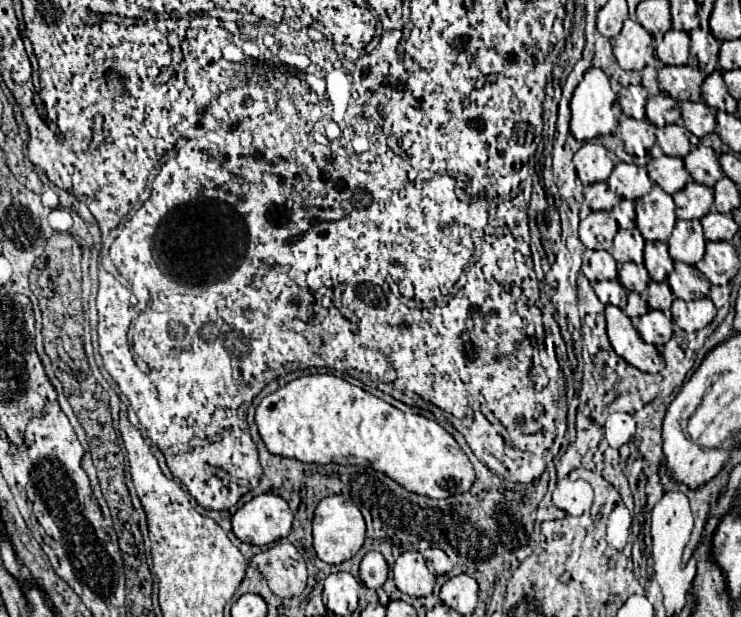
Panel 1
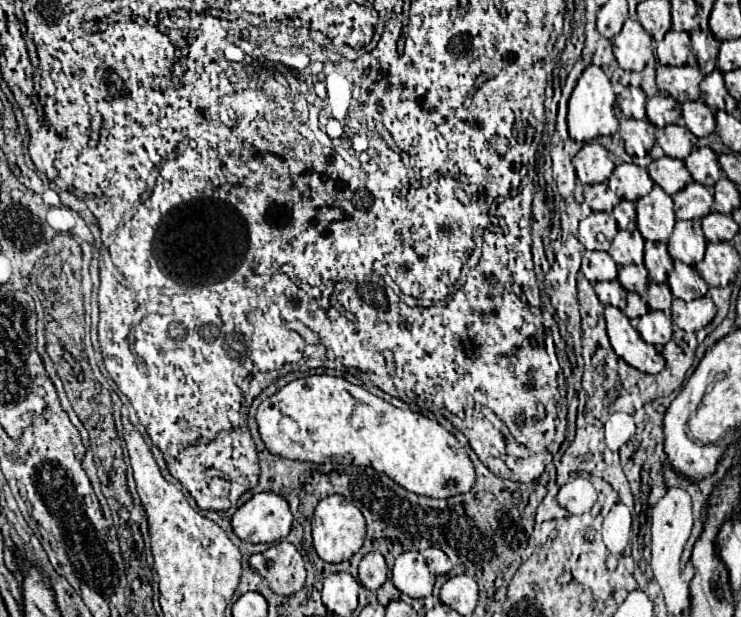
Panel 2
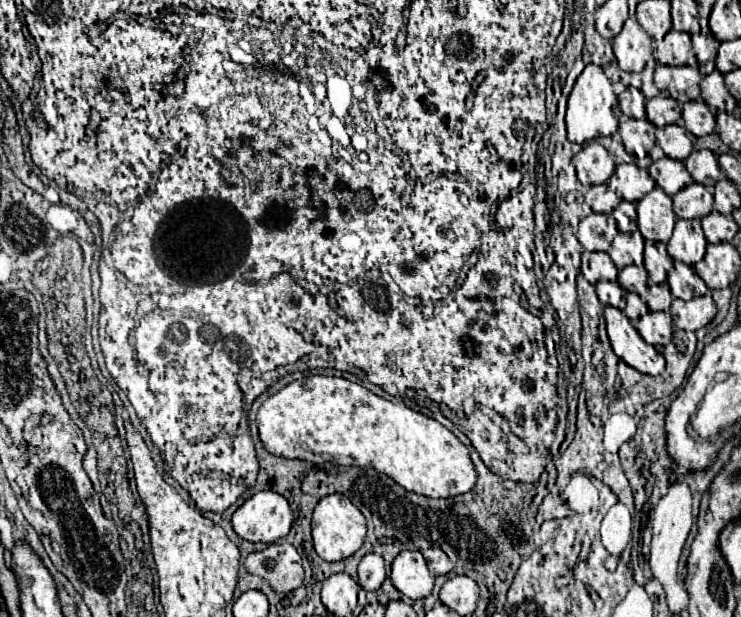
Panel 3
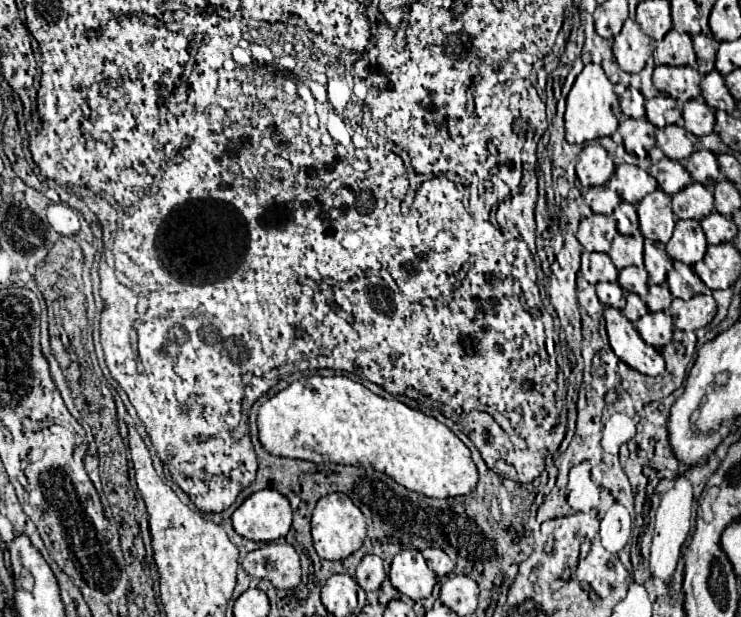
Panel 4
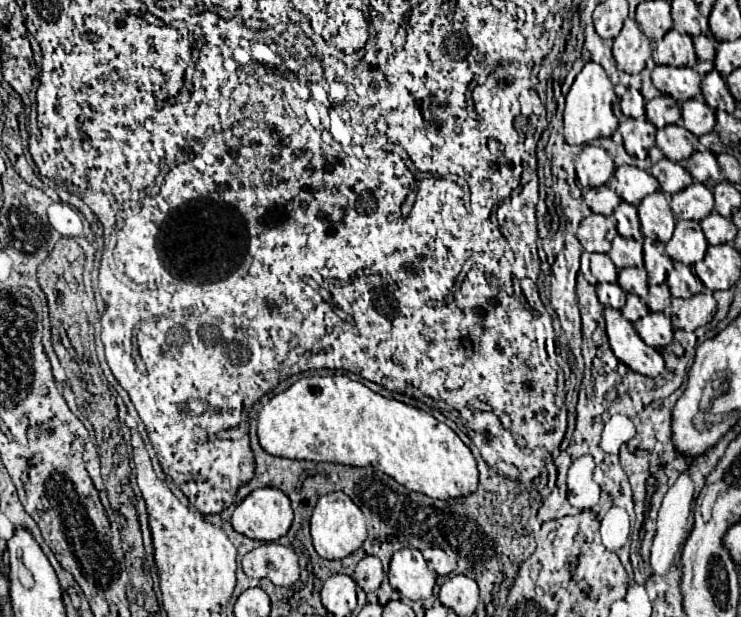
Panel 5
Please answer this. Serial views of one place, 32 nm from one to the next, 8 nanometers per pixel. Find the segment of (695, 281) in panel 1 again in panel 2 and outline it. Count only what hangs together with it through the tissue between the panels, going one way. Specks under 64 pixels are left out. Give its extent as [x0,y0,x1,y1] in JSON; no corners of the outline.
[668,260,708,302]

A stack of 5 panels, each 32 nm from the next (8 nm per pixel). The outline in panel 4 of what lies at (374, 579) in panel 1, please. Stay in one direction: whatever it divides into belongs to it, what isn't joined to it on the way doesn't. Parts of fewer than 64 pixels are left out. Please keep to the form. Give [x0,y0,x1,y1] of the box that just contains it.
[356,554,384,592]

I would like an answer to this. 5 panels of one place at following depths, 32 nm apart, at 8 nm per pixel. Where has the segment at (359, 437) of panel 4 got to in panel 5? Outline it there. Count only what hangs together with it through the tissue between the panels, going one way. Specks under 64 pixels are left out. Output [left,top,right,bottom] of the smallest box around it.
[258,376,478,498]

